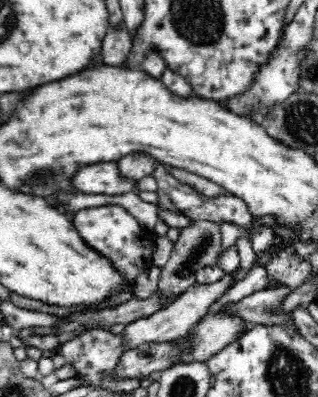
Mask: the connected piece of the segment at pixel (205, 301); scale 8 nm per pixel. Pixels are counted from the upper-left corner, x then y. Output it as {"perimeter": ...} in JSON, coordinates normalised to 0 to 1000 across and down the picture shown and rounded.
{"perimeter":[[[742,683],[708,688],[692,705],[667,715],[610,713],[591,730],[560,743],[560,751],[550,751],[531,768],[494,781],[472,796],[437,801],[374,826],[371,831],[384,836],[387,861],[393,861],[399,882],[421,882],[440,866],[465,866],[465,861],[503,866],[553,859],[557,854],[597,844],[610,826],[619,826],[635,801],[654,796],[654,771],[667,771],[673,761],[686,761],[692,746],[704,746],[723,730],[723,723],[736,715],[736,695],[742,695]]]}

